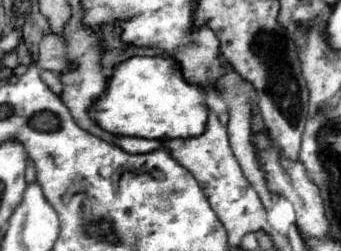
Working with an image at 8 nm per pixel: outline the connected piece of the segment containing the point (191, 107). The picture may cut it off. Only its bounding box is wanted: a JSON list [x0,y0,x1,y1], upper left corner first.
[90,57,208,139]

